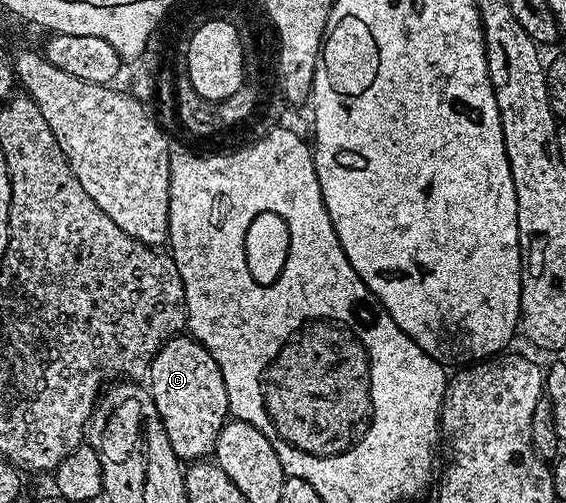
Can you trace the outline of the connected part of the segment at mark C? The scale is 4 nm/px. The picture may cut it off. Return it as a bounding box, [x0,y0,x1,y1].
[146,333,230,461]

